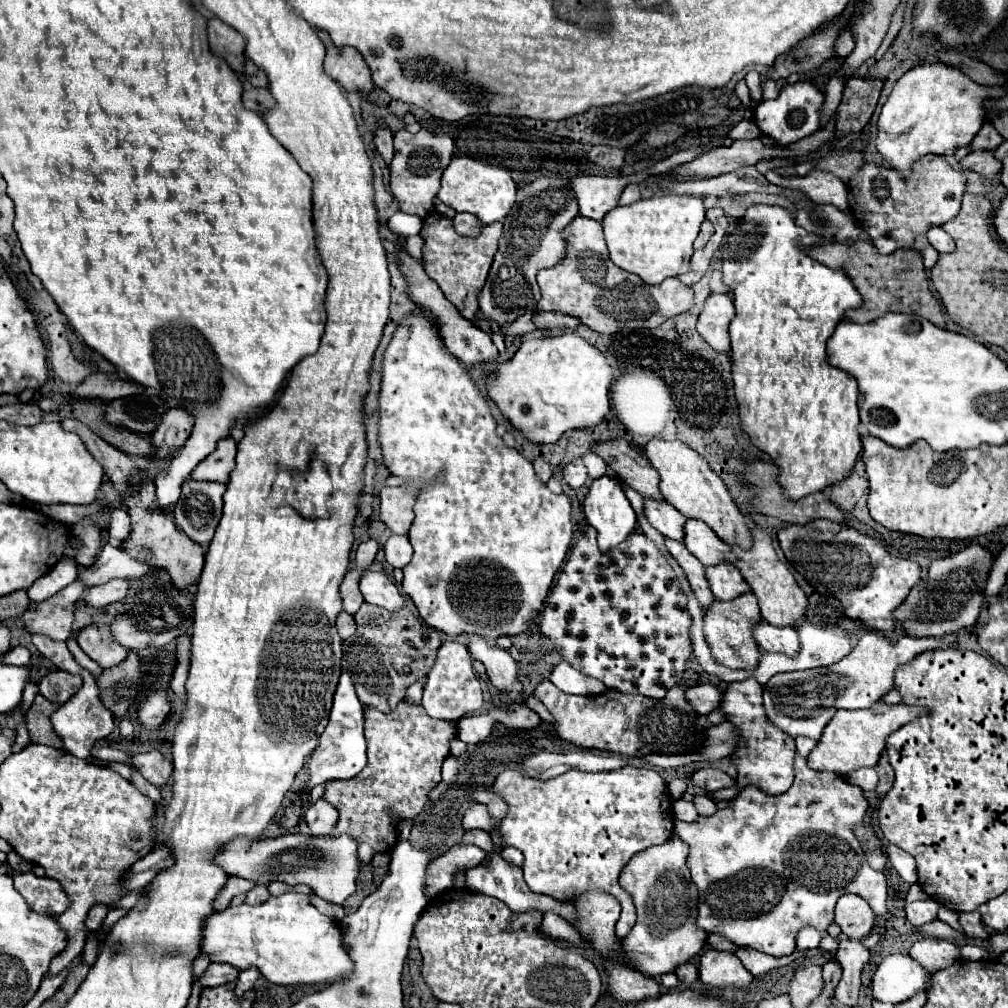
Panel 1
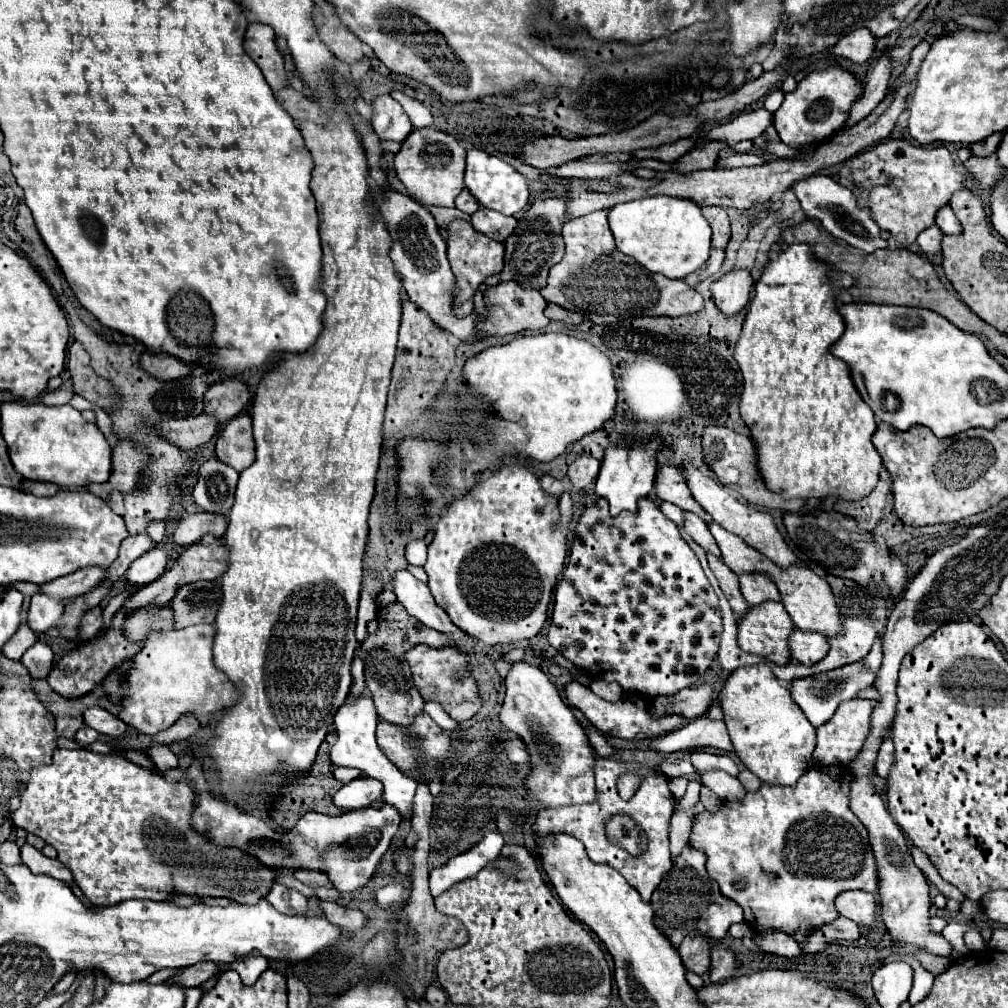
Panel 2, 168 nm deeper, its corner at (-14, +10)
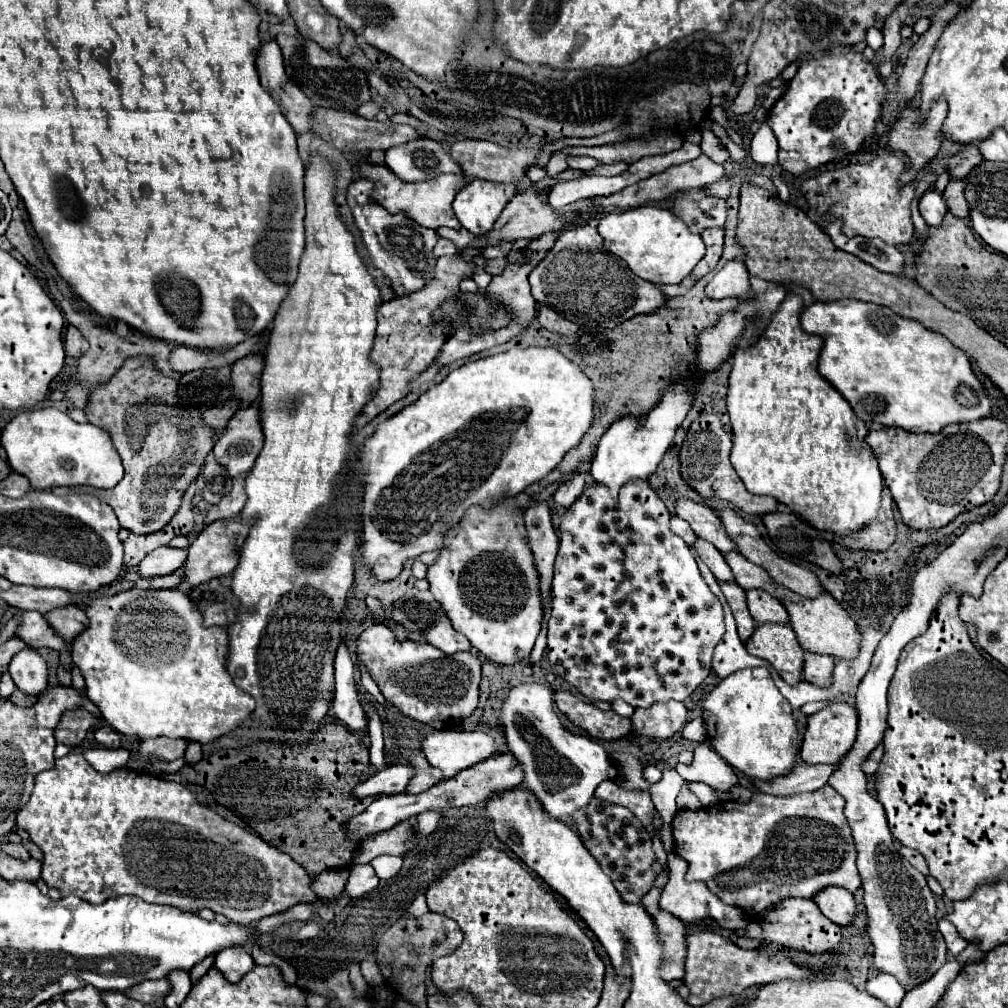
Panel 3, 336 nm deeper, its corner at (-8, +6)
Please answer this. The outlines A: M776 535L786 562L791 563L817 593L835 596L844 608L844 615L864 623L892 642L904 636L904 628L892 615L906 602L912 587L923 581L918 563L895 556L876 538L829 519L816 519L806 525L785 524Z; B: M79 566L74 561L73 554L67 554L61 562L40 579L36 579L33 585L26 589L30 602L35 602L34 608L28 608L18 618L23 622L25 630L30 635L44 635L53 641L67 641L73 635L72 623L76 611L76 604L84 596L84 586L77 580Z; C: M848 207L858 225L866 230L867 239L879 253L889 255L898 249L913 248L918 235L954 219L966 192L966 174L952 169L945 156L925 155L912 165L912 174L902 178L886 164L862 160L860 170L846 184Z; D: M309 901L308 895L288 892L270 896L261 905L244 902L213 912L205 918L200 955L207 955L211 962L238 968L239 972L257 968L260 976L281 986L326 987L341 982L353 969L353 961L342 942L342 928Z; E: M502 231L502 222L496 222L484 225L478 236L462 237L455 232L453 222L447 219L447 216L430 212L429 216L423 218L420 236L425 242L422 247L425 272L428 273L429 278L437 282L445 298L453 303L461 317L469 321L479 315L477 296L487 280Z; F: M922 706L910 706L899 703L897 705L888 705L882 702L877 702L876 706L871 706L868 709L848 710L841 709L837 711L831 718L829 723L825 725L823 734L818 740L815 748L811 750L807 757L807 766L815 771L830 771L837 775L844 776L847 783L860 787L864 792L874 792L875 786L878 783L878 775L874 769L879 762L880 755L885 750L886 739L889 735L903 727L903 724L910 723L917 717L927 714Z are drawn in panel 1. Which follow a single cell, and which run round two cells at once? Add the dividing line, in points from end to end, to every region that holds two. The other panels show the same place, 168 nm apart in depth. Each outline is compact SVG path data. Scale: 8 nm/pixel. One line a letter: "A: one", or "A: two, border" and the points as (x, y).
A: one
B: two, border (76, 580), (56, 593), (36, 604)
C: one
D: one
E: one
F: two, border (873, 768), (860, 767), (843, 775)

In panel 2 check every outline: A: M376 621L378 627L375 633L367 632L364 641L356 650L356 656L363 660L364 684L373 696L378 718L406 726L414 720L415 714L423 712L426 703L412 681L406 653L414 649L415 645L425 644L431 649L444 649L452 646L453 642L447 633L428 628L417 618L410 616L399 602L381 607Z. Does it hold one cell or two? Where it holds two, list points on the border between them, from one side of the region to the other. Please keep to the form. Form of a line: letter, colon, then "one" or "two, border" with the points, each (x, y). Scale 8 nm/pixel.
A: one

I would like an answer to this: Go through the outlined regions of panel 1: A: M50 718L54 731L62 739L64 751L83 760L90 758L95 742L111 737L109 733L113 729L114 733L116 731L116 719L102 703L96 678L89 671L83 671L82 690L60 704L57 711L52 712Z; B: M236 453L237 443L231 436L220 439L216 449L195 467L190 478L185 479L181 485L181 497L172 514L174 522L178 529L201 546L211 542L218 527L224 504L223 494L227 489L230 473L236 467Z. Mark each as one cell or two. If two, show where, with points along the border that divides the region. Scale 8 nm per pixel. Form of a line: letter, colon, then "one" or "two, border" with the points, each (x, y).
A: one
B: two, border (190, 478), (212, 480), (226, 484)

